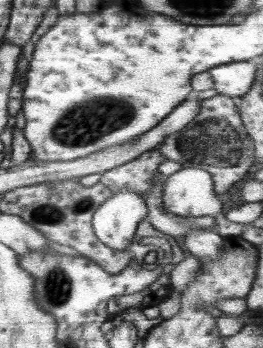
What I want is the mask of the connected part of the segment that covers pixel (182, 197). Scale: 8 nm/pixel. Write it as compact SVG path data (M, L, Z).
M196 167L182 168L176 173L165 177L165 184L162 190L162 206L164 210L170 212L171 214L176 214L184 216L187 218L198 218L202 215L212 215L214 216L216 230L219 235L224 237L240 237L242 231L244 231L244 223L230 223L226 219L223 206L225 203L220 200L220 195L214 192L214 181L212 180L212 175L208 171L198 169Z

